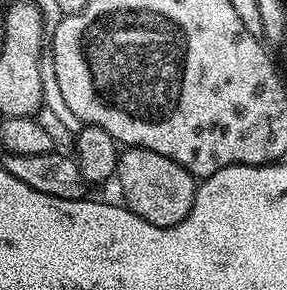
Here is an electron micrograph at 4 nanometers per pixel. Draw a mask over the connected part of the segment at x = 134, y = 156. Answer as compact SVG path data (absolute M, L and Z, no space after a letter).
M126 147L118 154L116 182L122 188L121 200L125 208L131 209L137 217L143 217L152 223L155 229L173 229L192 211L194 200L198 194L199 182L193 173L188 172L180 163L168 159L164 155L154 153L148 148Z

